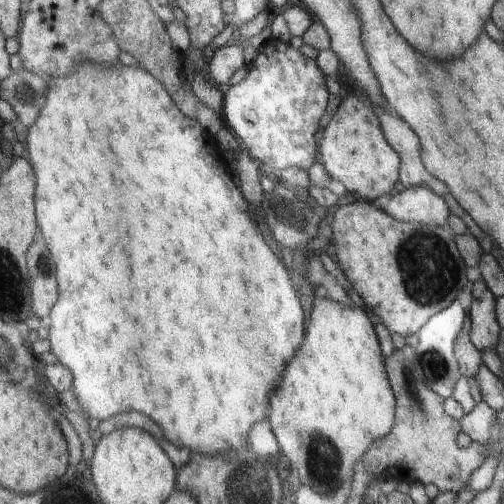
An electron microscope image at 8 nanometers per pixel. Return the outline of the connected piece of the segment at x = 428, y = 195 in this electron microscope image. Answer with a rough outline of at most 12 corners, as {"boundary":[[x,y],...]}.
{"boundary":[[424,185],[398,192],[383,210],[399,221],[448,228],[446,203]]}

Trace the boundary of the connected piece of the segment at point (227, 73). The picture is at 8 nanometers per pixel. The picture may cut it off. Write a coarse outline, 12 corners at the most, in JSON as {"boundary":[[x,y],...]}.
{"boundary":[[229,43],[214,51],[205,69],[218,88],[245,66],[243,48]]}

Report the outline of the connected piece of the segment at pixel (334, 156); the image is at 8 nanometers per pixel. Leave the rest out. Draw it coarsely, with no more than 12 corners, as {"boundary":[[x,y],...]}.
{"boundary":[[341,100],[319,153],[347,197],[394,188],[400,156],[370,106]]}

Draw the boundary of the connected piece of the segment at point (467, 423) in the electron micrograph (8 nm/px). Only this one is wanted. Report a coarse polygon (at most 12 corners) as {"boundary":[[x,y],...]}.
{"boundary":[[484,402],[459,420],[474,442],[490,441],[497,414]]}

